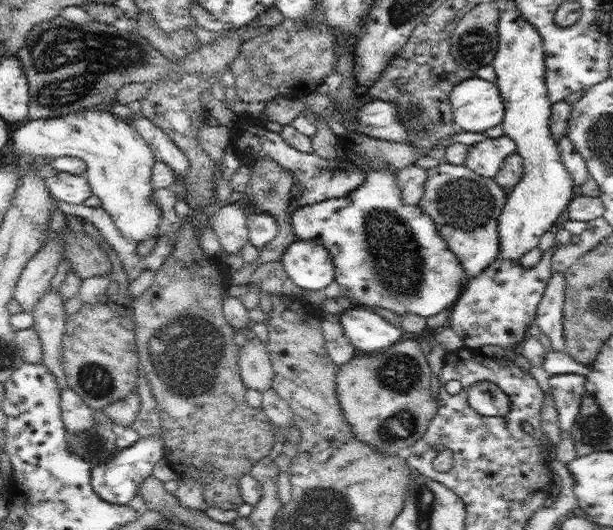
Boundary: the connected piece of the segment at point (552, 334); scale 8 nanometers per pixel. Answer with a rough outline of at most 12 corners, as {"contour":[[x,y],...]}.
{"contour":[[562,271],[552,272],[534,322],[552,349],[567,351]]}

